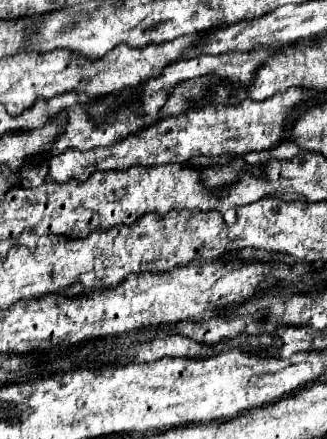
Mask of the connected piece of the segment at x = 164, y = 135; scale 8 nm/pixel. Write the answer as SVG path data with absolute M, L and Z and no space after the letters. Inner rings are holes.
M287 89L283 93L275 93L263 101L243 99L243 103L233 107L213 107L213 109L191 109L189 113L171 115L161 119L155 127L147 127L141 133L129 135L127 139L111 145L111 147L95 147L89 151L67 149L49 159L47 177L57 183L65 183L69 179L85 181L93 171L105 169L129 169L131 165L167 165L167 163L185 163L191 157L207 155L243 155L249 151L263 151L279 145L283 127L287 121L289 109L299 105L309 97L309 91L303 89Z

